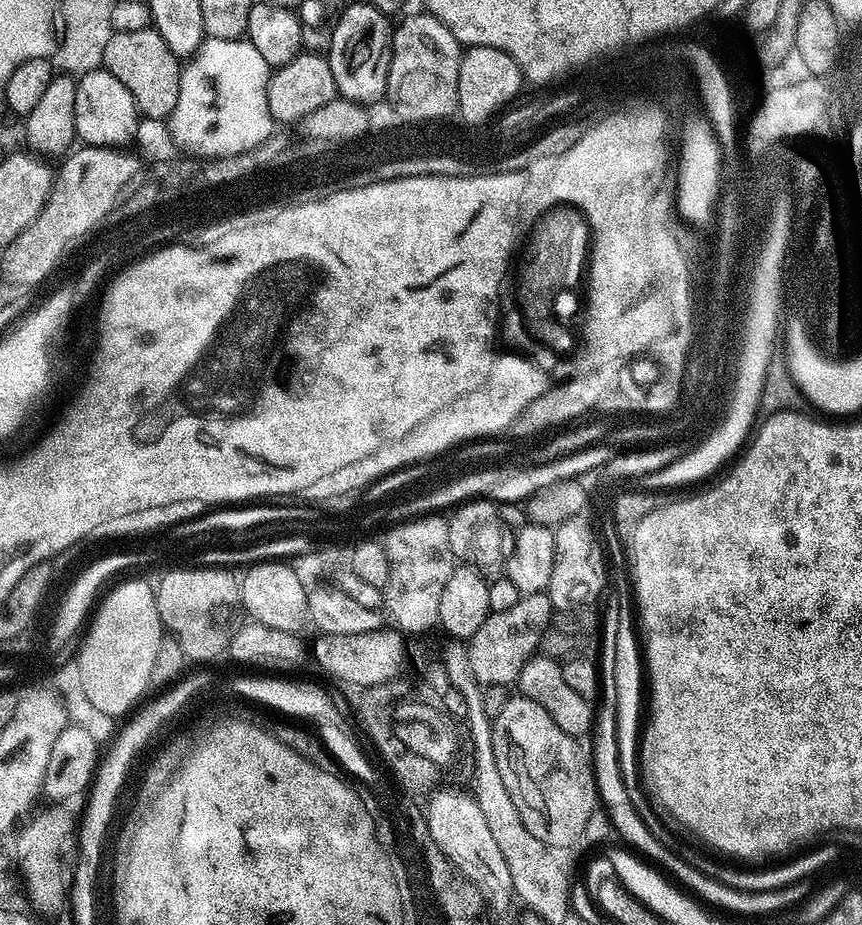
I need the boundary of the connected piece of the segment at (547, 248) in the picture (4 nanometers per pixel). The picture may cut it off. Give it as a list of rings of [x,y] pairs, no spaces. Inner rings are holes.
[[[558,212],[552,214],[542,222],[538,232],[530,236],[527,241],[526,254],[520,270],[518,280],[518,304],[530,335],[542,342],[546,347],[556,352],[569,353],[574,346],[574,336],[564,326],[556,326],[556,319],[566,320],[573,316],[576,306],[574,294],[579,282],[581,285],[588,260],[590,238],[584,233],[582,220],[572,212]]]

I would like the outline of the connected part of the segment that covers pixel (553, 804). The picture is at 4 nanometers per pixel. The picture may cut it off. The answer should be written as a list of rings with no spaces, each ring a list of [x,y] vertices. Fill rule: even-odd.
[[[519,694],[509,698],[502,714],[494,717],[492,732],[502,784],[526,830],[550,847],[577,847],[599,801],[589,749],[577,737],[566,734],[538,702]]]

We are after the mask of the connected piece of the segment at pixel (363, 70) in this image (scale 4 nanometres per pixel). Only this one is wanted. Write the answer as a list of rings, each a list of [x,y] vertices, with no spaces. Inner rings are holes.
[[[362,2],[352,4],[340,16],[336,29],[332,32],[332,45],[326,49],[328,65],[334,74],[337,93],[347,100],[353,100],[363,106],[370,106],[374,100],[381,101],[388,90],[388,63],[392,57],[393,29],[388,28],[389,17],[383,12],[374,10],[374,6],[366,6]]]

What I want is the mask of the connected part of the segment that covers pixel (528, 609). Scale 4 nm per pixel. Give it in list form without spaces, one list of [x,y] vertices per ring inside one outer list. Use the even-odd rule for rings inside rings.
[[[547,591],[521,595],[520,601],[510,606],[510,610],[489,612],[478,634],[474,634],[466,644],[470,670],[474,670],[477,682],[481,686],[515,685],[520,679],[522,666],[526,666],[530,657],[537,655],[540,640],[553,623],[552,616],[554,617],[554,609]]]

